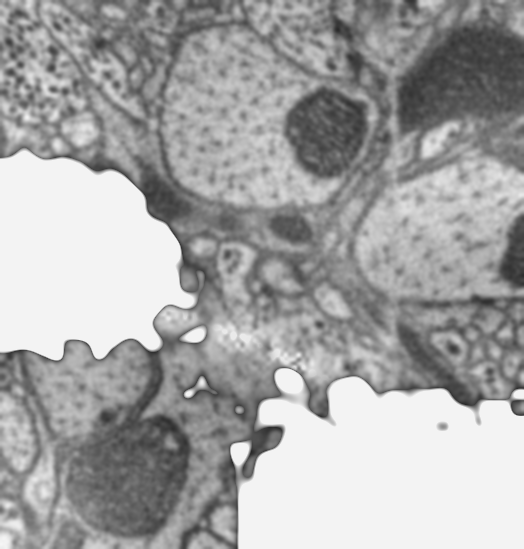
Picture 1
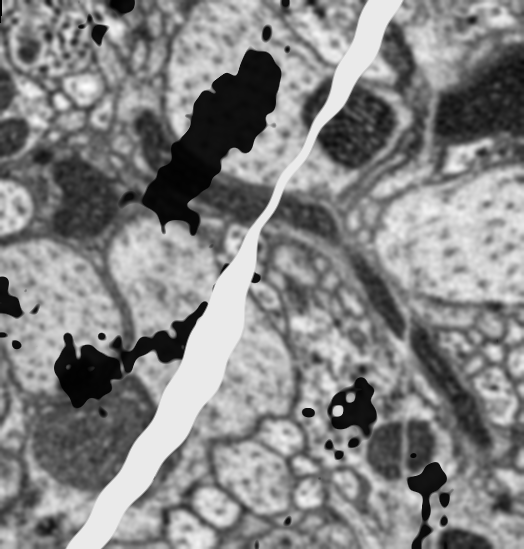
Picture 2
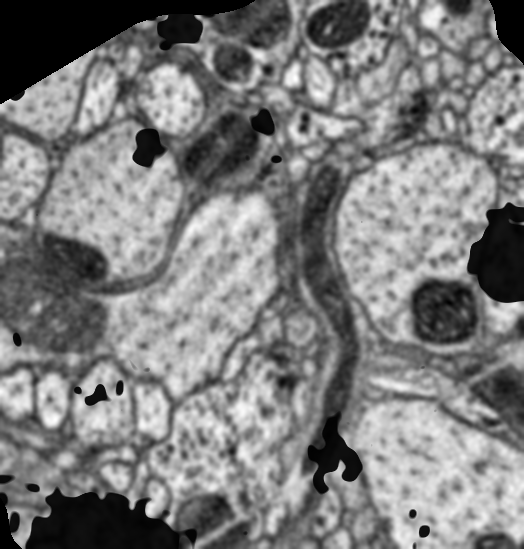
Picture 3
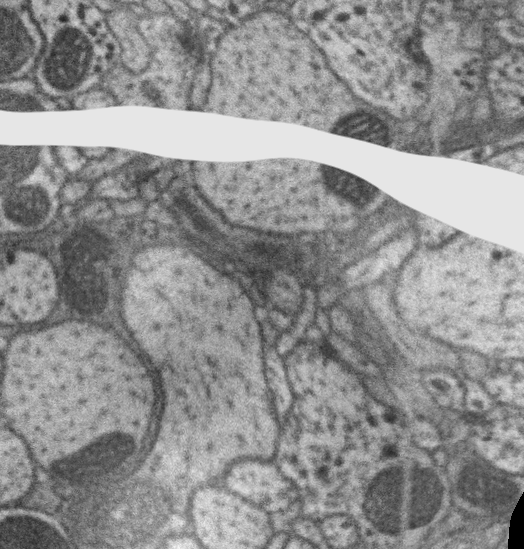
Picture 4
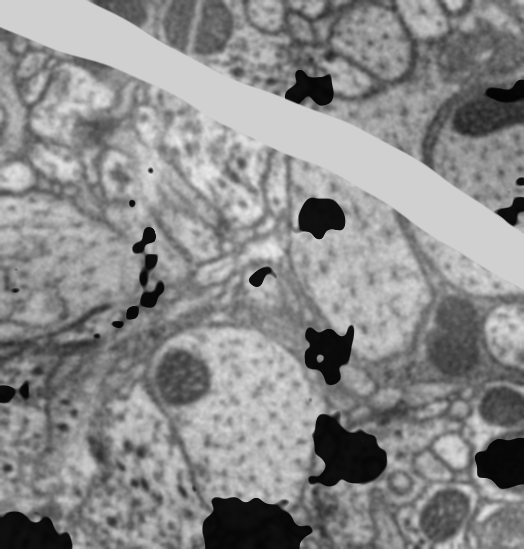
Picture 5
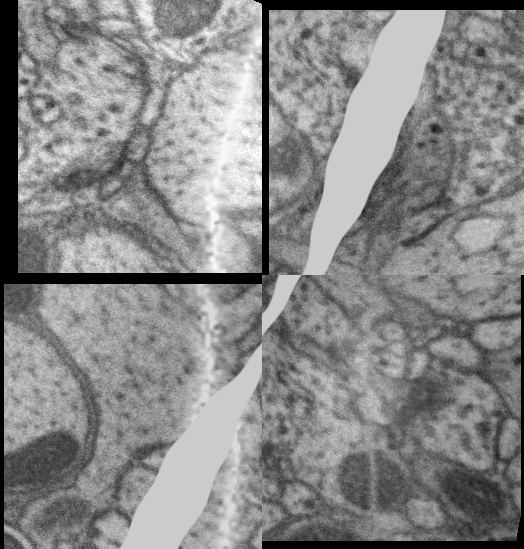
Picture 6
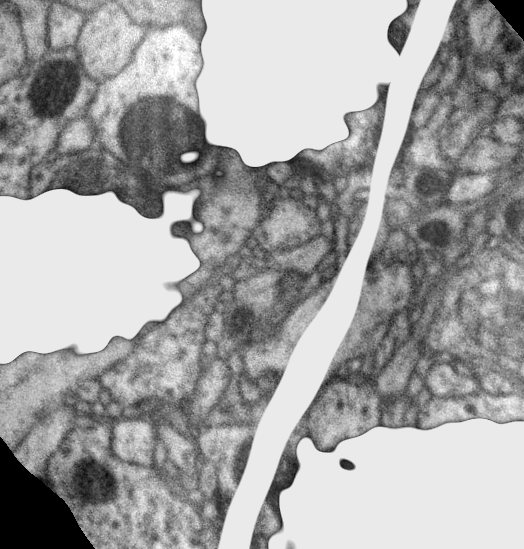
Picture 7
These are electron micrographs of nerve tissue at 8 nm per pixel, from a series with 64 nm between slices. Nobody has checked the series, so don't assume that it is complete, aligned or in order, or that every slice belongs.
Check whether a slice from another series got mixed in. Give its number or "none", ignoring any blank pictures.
7

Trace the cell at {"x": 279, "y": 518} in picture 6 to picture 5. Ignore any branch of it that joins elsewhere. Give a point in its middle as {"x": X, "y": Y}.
{"x": 313, "y": 2}

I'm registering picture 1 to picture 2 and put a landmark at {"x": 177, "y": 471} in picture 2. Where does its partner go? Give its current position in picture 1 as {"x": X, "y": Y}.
{"x": 185, "y": 491}

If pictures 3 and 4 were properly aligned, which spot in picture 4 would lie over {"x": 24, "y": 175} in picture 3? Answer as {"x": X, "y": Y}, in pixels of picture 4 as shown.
{"x": 2, "y": 451}

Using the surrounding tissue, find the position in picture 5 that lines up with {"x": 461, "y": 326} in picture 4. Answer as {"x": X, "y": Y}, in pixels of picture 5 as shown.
{"x": 85, "y": 232}

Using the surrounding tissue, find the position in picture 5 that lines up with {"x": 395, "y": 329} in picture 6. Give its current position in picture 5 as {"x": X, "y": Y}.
{"x": 112, "y": 199}

